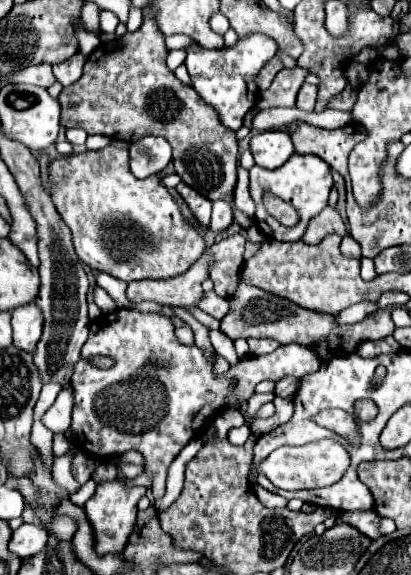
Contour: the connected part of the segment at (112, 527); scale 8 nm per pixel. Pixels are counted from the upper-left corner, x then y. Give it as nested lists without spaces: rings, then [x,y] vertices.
[[[118,479],[112,483],[100,483],[94,497],[86,501],[86,517],[90,521],[90,527],[94,527],[94,549],[98,553],[122,553],[126,547],[126,541],[130,539],[130,533],[136,525],[136,503],[146,493],[146,487],[124,487]]]

